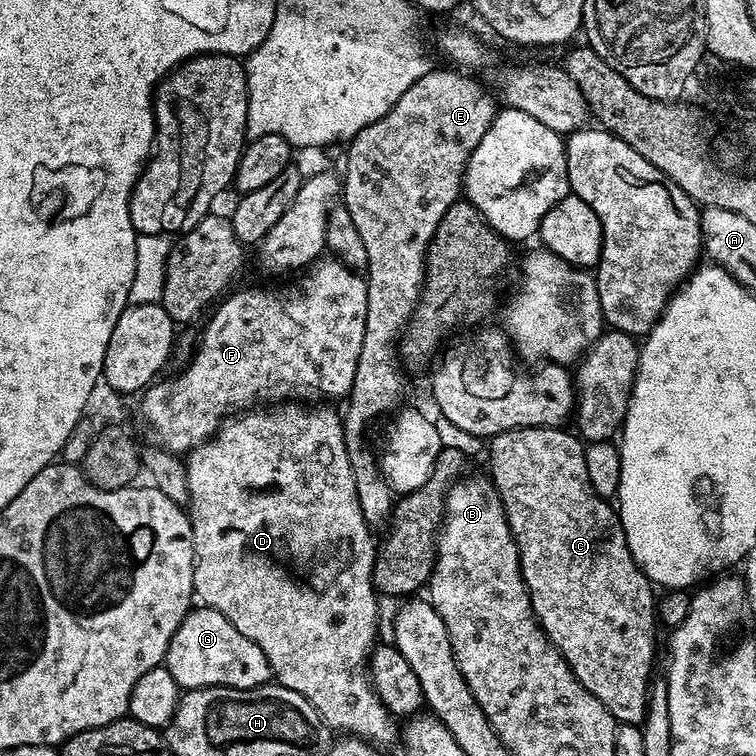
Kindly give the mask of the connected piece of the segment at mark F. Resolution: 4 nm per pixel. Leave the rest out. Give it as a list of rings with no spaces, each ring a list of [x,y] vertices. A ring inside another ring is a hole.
[[[321,258],[315,261],[301,276],[304,277],[300,280],[300,288],[292,288],[289,292],[267,292],[264,288],[248,288],[245,292],[233,291],[219,301],[218,307],[211,313],[211,316],[213,315],[212,321],[205,326],[204,333],[200,336],[200,345],[197,346],[192,361],[177,376],[172,376],[169,380],[157,379],[143,393],[142,399],[144,401],[140,404],[140,412],[144,415],[149,430],[156,435],[154,440],[157,445],[168,452],[187,454],[198,445],[212,439],[225,419],[233,414],[252,410],[257,406],[267,405],[269,402],[288,402],[293,398],[308,398],[304,396],[316,396],[312,398],[323,398],[328,402],[336,402],[332,400],[338,399],[339,396],[340,399],[347,397],[354,386],[354,370],[358,366],[358,354],[362,354],[362,338],[366,334],[368,281],[359,271],[346,267],[341,260],[335,258]]]

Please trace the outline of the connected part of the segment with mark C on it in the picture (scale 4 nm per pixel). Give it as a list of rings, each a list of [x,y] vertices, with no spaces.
[[[515,428],[506,430],[502,434],[491,437],[488,448],[488,464],[492,467],[490,479],[492,485],[498,490],[500,501],[504,507],[504,513],[508,519],[508,525],[512,531],[514,542],[518,546],[520,555],[520,569],[522,578],[526,582],[526,590],[530,594],[532,609],[536,619],[540,621],[542,630],[548,636],[551,644],[556,645],[564,656],[564,660],[570,666],[570,670],[582,682],[582,686],[589,688],[594,695],[601,700],[610,710],[612,717],[621,724],[643,725],[646,706],[648,705],[648,685],[653,679],[652,655],[656,652],[656,628],[658,629],[658,596],[654,591],[654,585],[647,574],[639,568],[630,554],[630,546],[626,542],[626,534],[622,530],[620,513],[612,508],[605,497],[600,496],[590,486],[590,478],[586,474],[586,447],[585,441],[579,435],[573,434],[564,428]]]

